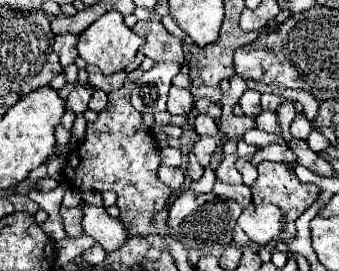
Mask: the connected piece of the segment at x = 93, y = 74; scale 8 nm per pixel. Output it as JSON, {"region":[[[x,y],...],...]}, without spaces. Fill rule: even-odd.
{"region":[[[88,65],[86,71],[88,71],[88,81],[90,81],[94,87],[102,89],[104,93],[112,93],[112,91],[116,91],[116,89],[120,89],[120,87],[124,85],[124,77],[126,77],[124,71],[114,73],[114,75],[102,75],[100,69],[96,69],[96,67],[92,67],[92,65]]]}

